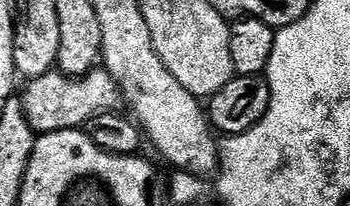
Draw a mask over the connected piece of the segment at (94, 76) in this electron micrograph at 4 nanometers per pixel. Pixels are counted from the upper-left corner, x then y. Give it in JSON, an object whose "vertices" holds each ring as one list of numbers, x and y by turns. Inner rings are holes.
{"vertices":[[95,68,85,77,67,77,61,72,51,72,33,79,26,94,21,95,22,107,35,135,85,127,89,118,97,114,114,112,120,106,120,91,105,68]]}

